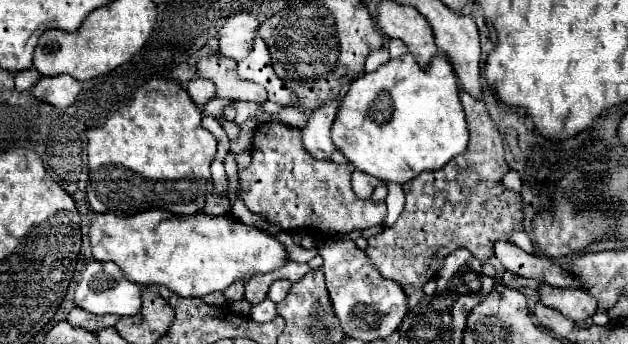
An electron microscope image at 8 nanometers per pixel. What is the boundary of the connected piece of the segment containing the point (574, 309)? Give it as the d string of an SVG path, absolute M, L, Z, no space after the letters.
M540 285L540 301L548 307L562 311L572 321L584 321L598 311L596 299L588 291L562 289L552 285Z

